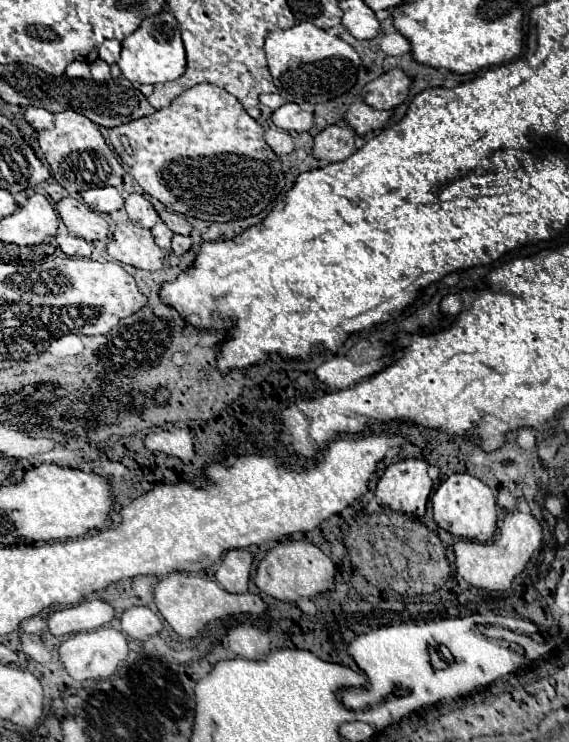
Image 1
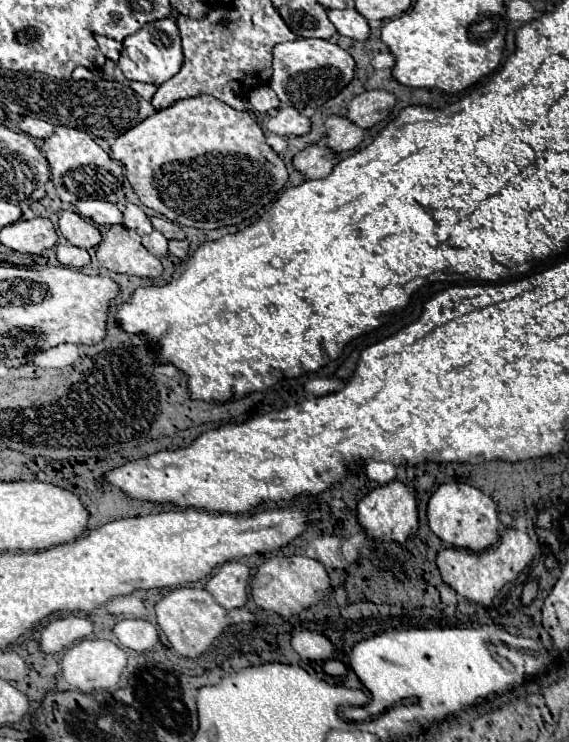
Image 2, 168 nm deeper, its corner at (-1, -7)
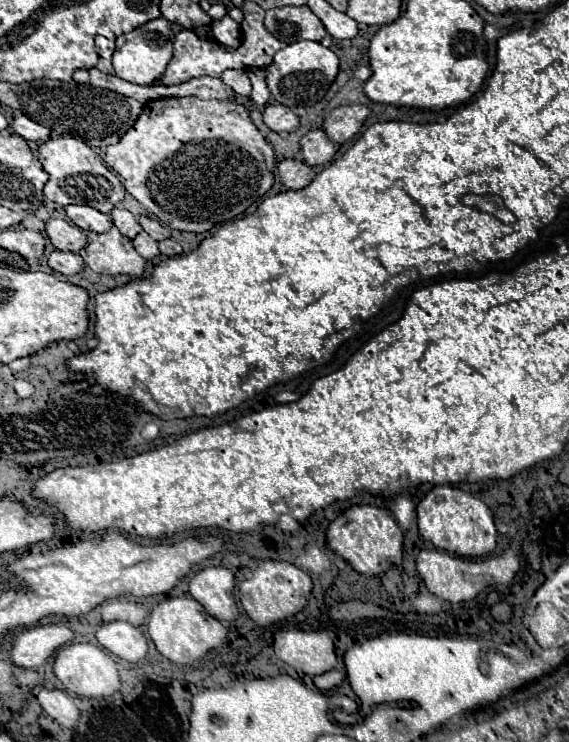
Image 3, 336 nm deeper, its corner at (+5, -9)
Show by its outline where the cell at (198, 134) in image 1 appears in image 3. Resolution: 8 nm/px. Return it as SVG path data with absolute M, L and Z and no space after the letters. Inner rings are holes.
M168 97L148 101L142 115L124 137L106 149L104 161L114 169L144 209L178 231L206 233L218 223L242 215L274 183L274 149L260 135L244 105L236 101L202 101L198 97Z

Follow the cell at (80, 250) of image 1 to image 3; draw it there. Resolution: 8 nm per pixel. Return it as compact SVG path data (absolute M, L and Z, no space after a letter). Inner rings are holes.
M52 251L48 257L48 267L52 271L58 271L62 275L76 275L82 269L82 257L78 253L64 253L64 251Z

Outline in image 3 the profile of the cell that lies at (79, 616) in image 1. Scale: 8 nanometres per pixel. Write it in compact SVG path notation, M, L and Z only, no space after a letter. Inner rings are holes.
M36 625L18 633L10 657L16 667L34 669L40 667L58 647L70 643L74 631L66 625Z

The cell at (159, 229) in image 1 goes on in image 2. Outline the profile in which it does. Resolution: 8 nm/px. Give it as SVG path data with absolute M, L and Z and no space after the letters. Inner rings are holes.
M152 231L150 235L144 235L144 237L142 237L142 245L144 245L150 253L154 253L156 257L168 255L168 239L162 237L162 233L158 233L158 231Z

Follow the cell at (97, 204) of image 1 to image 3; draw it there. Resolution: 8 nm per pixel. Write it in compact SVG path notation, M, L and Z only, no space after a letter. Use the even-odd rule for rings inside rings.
M68 205L66 215L74 225L78 225L84 231L106 233L112 227L112 217L110 215L104 215L104 213L92 209L88 205Z

